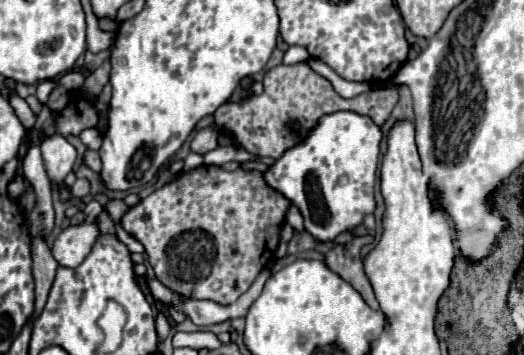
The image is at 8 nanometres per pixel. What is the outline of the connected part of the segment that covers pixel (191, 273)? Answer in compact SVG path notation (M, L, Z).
M202 165L194 171L178 175L172 183L168 183L160 191L154 191L150 197L128 209L120 225L132 237L140 239L154 275L168 289L190 299L210 299L220 305L232 305L242 293L250 289L264 265L274 259L280 227L284 223L288 205L288 199L272 191L258 171L226 171L216 165Z

